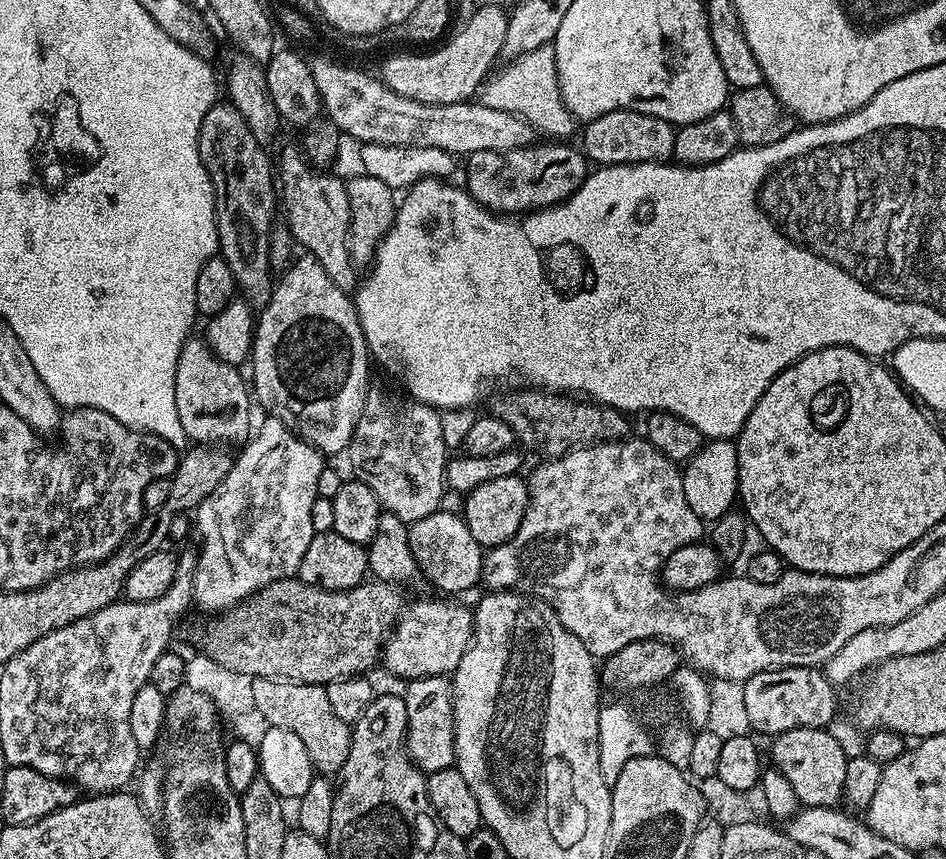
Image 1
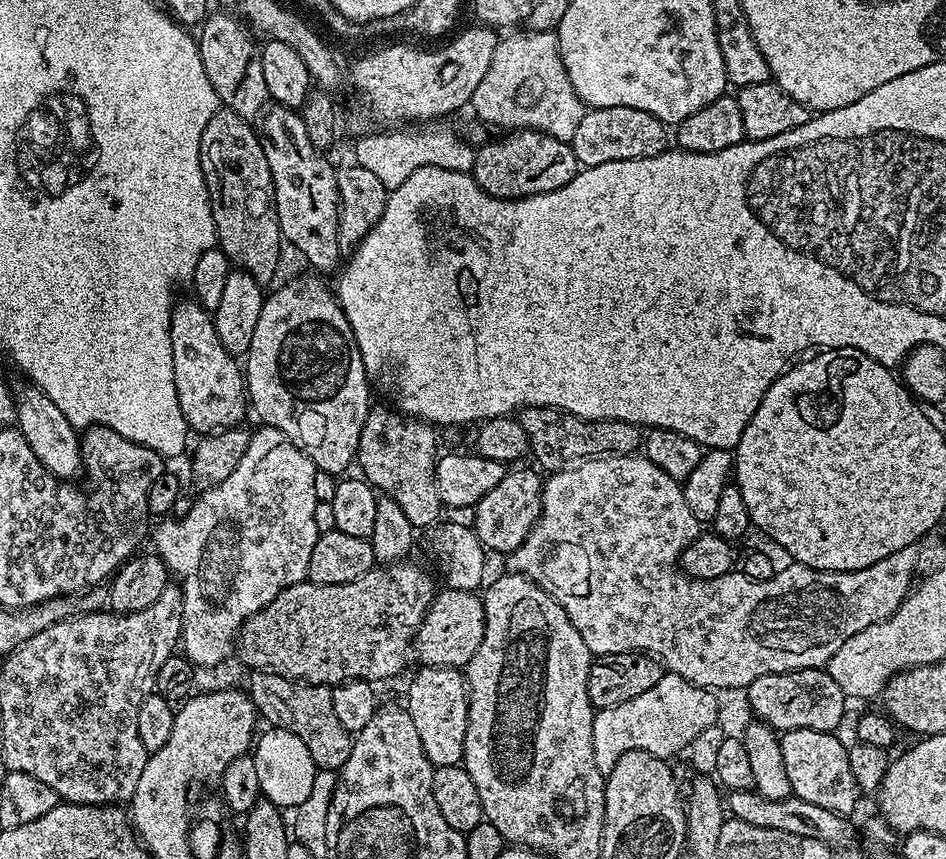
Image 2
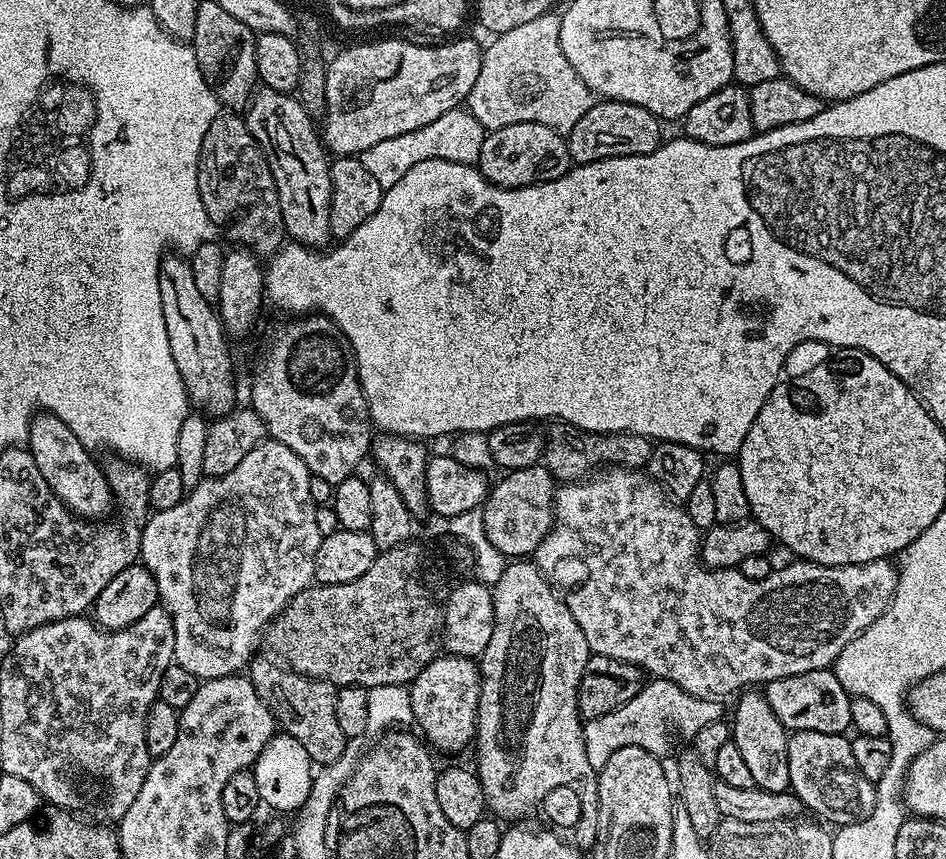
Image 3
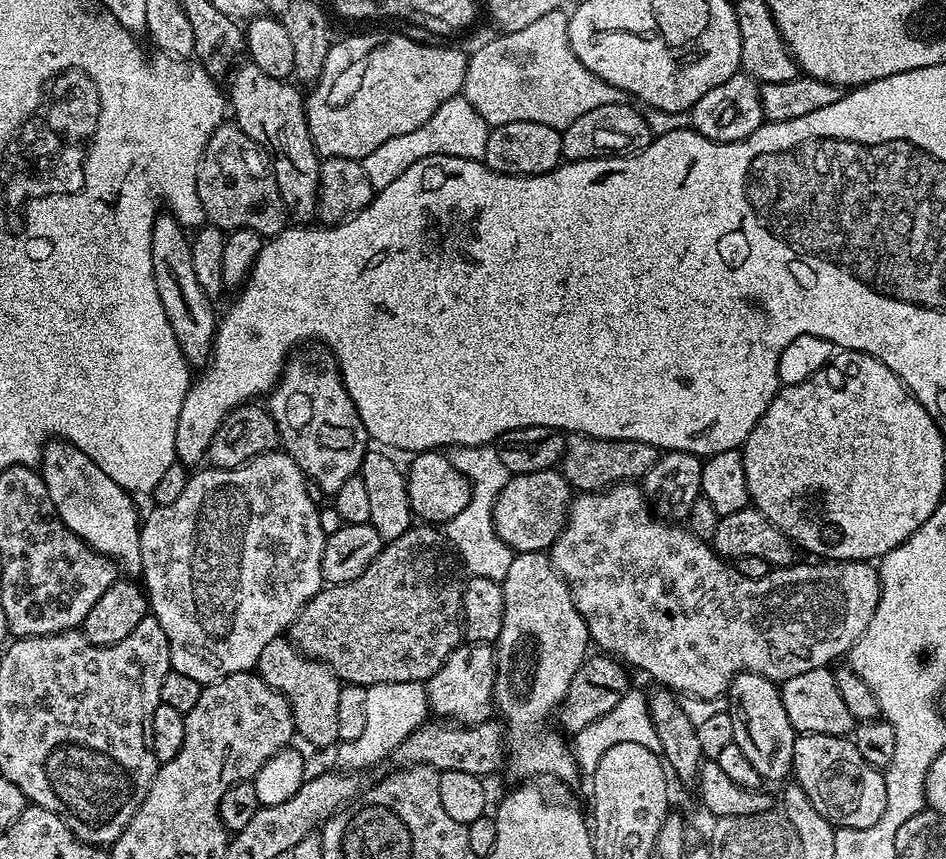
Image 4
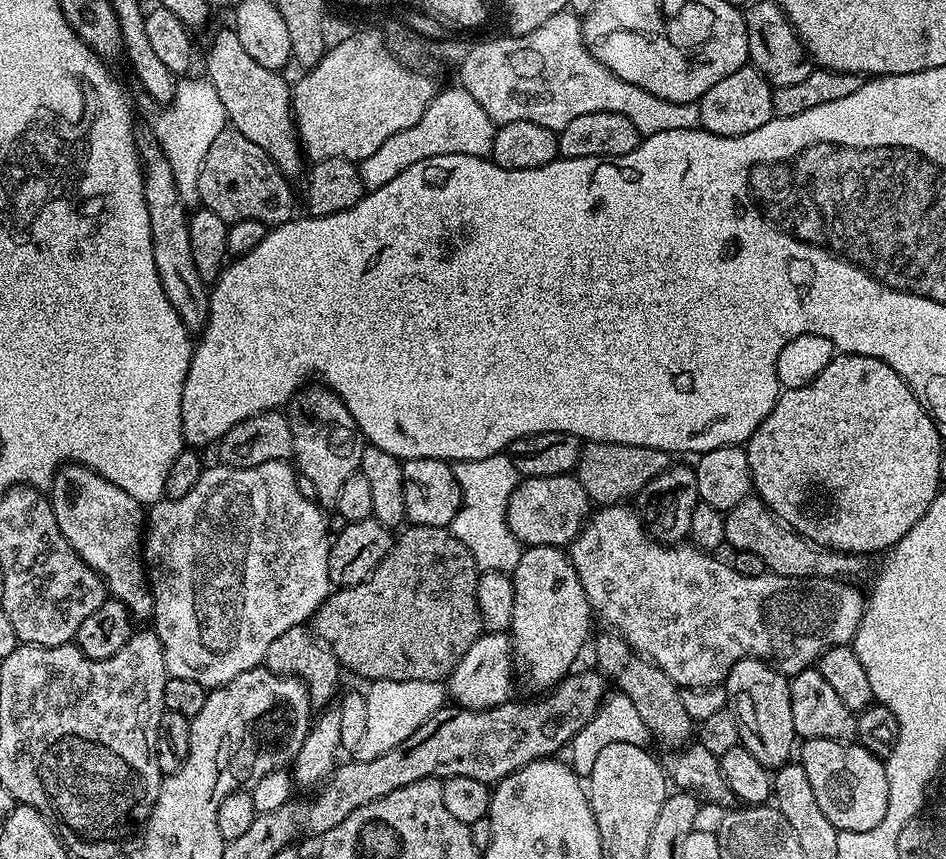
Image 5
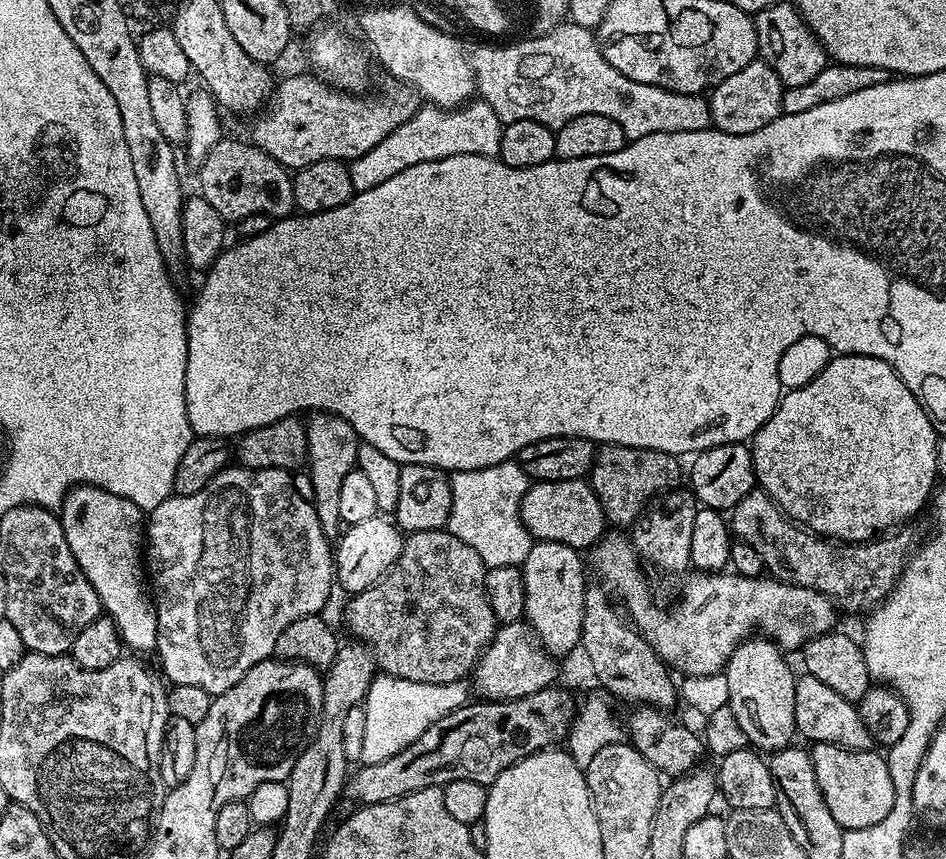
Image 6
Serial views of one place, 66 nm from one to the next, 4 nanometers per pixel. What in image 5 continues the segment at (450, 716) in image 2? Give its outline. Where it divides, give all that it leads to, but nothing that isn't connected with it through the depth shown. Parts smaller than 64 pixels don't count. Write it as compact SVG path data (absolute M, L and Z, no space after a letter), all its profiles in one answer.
M485 631L462 654L458 666L446 678L446 692L453 705L481 712L494 706L502 706L513 699L512 676L514 661L512 658L512 641L503 632Z

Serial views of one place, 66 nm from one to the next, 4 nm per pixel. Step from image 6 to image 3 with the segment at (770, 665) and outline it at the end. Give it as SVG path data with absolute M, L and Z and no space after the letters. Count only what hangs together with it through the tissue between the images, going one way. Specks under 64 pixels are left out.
M744 690L739 693L740 701L736 704L736 713L730 719L730 740L738 746L744 760L748 763L750 774L754 777L756 787L775 792L789 791L790 758L788 757L789 729L770 710L763 691Z

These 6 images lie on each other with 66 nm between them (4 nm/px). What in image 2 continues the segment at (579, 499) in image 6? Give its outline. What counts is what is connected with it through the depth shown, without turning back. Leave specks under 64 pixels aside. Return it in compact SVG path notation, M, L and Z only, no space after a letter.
M516 466L505 471L502 482L498 482L498 486L494 486L494 490L486 494L486 498L478 501L473 511L470 527L481 540L482 547L489 553L507 554L518 550L518 546L526 542L530 530L540 517L544 480L535 467L532 467L533 469L520 467L524 466Z

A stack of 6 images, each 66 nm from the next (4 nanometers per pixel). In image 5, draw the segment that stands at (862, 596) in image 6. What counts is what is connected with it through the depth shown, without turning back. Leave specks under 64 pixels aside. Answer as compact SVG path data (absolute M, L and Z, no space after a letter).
M749 494L738 506L723 513L724 543L729 549L738 552L758 554L765 569L774 576L825 576L841 582L851 581L863 570L864 564L859 555L835 552L833 548L819 548L802 534L788 527L760 501L760 497Z

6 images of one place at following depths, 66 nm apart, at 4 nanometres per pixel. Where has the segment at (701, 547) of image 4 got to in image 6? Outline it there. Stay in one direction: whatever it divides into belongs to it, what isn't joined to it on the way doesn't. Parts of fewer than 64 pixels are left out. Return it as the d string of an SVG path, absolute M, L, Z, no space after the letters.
M605 535L596 541L590 555L591 571L593 568L601 580L597 581L605 592L619 601L629 621L644 635L654 654L658 654L669 669L685 672L688 678L723 672L734 650L753 635L752 628L761 628L764 631L761 633L775 640L781 649L800 650L809 640L837 627L838 608L826 594L775 578L748 580L728 570L693 571L693 576L684 584L680 601L673 608L659 608L652 601L648 580L640 569L641 561L627 535Z

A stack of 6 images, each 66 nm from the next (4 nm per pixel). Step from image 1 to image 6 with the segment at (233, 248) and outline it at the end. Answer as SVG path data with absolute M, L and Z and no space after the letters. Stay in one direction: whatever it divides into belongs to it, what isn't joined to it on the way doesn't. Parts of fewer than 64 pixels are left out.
M222 138L218 143L210 150L210 154L206 154L206 158L198 165L198 172L200 172L200 188L198 188L199 195L206 198L206 202L210 202L210 206L214 206L214 210L218 210L218 214L225 222L239 222L242 218L250 218L250 214L266 214L273 218L287 218L293 215L296 203L294 202L294 190L292 189L292 176L289 169L285 168L280 161L276 160L270 154L266 154L261 148L256 147L255 144L244 140L228 140L228 138Z

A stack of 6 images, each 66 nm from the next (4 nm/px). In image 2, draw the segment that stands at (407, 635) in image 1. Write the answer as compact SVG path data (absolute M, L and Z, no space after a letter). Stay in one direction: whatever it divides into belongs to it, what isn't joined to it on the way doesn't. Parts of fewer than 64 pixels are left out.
M441 587L432 598L432 605L420 623L414 641L414 656L430 668L467 669L470 658L478 654L486 630L483 599L475 591Z

